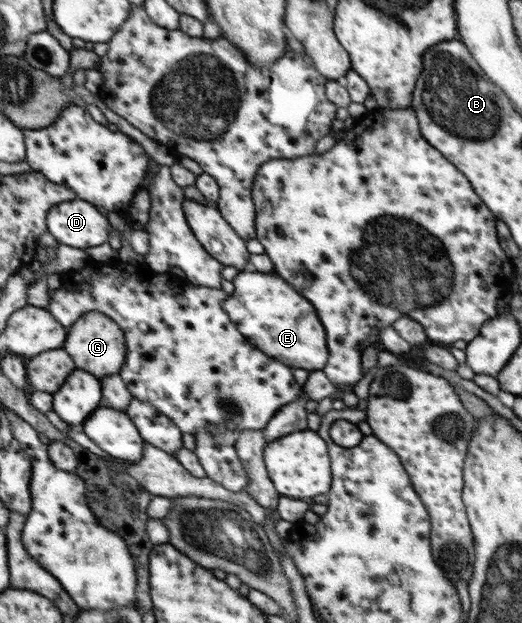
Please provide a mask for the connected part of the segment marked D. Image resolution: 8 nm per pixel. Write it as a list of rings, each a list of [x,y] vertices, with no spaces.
[[[78,198],[60,202],[47,214],[47,232],[59,244],[84,250],[108,242],[111,224],[97,207]]]

